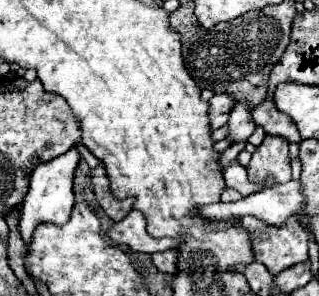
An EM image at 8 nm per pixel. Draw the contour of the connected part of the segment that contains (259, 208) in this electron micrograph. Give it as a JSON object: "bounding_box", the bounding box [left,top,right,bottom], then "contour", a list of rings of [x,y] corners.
{"bounding_box":[199,180,303,226],"contour":[[[291,180],[287,184],[275,184],[271,188],[263,188],[257,194],[241,198],[239,202],[229,204],[209,204],[199,208],[199,214],[205,220],[239,220],[247,214],[273,224],[281,226],[289,216],[303,210],[303,194],[301,182]]]}

